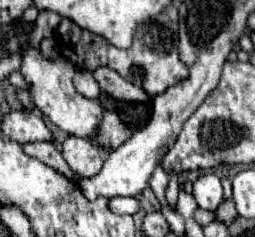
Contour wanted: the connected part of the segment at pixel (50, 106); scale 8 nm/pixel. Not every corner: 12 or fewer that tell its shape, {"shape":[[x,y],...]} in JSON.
{"shape":[[21,52],[33,104],[61,130],[91,138],[101,104],[73,86],[75,66]]}

